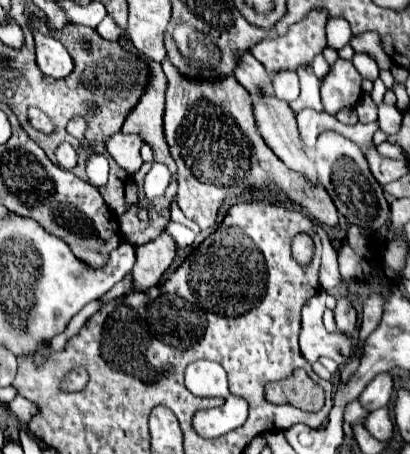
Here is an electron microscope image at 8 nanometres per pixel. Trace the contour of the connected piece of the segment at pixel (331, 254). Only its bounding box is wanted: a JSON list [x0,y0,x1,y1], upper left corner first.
[314,220,340,291]

